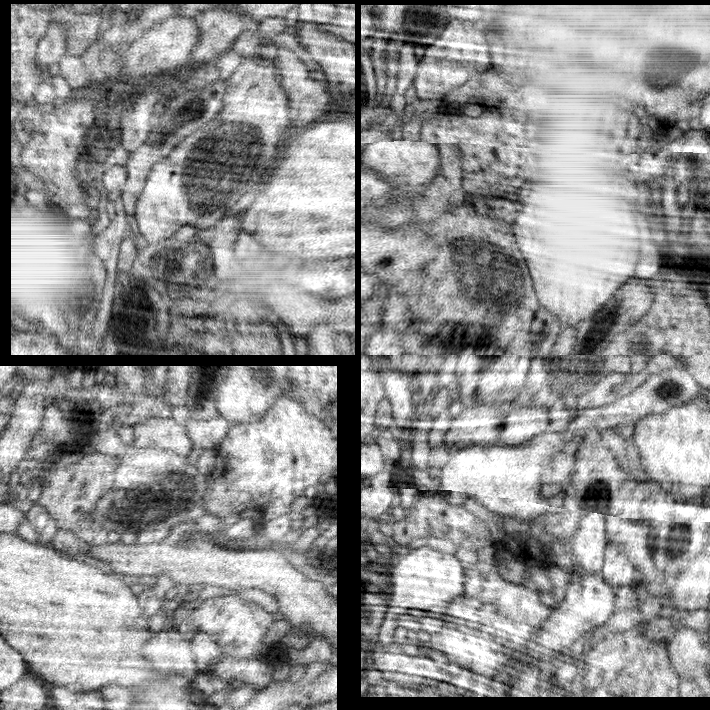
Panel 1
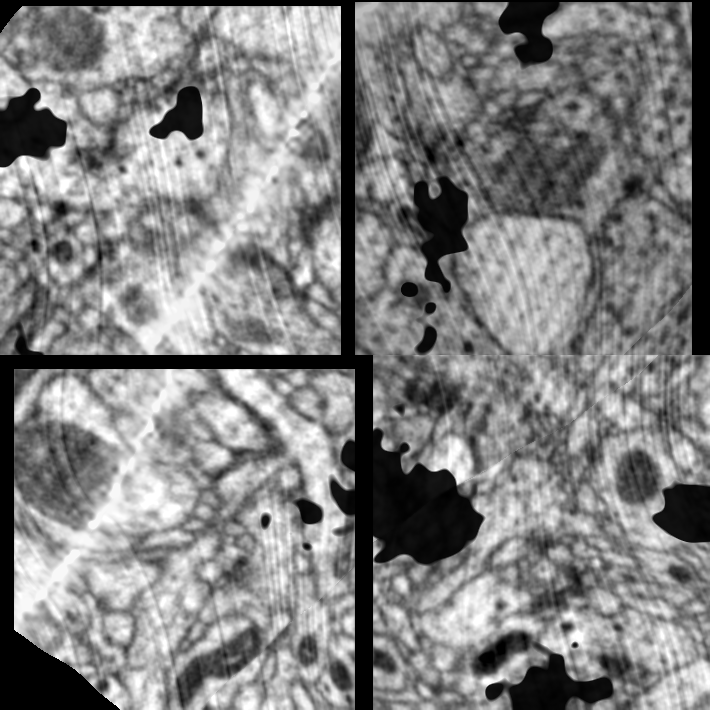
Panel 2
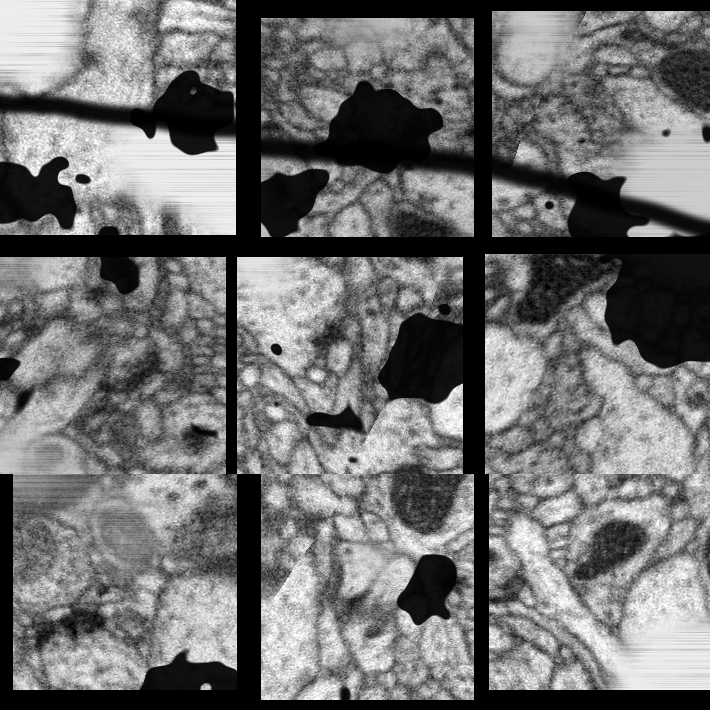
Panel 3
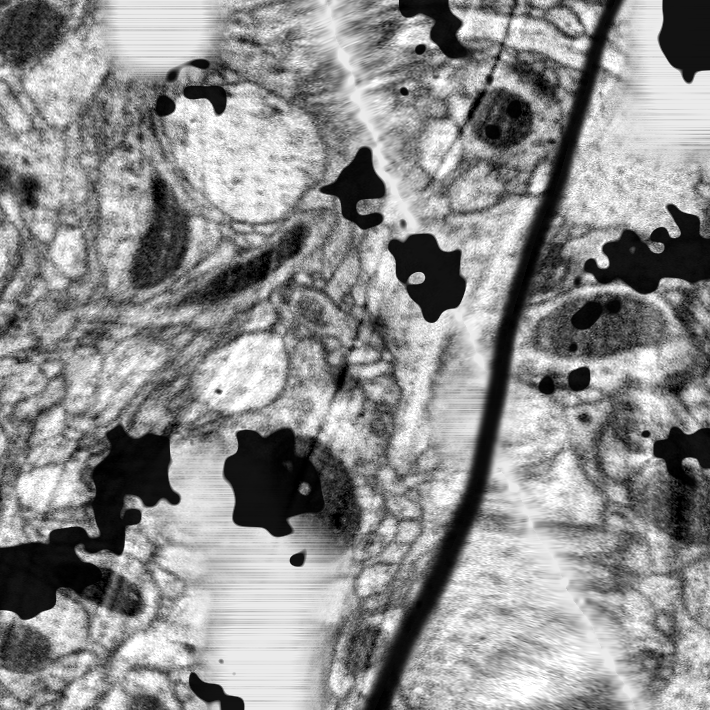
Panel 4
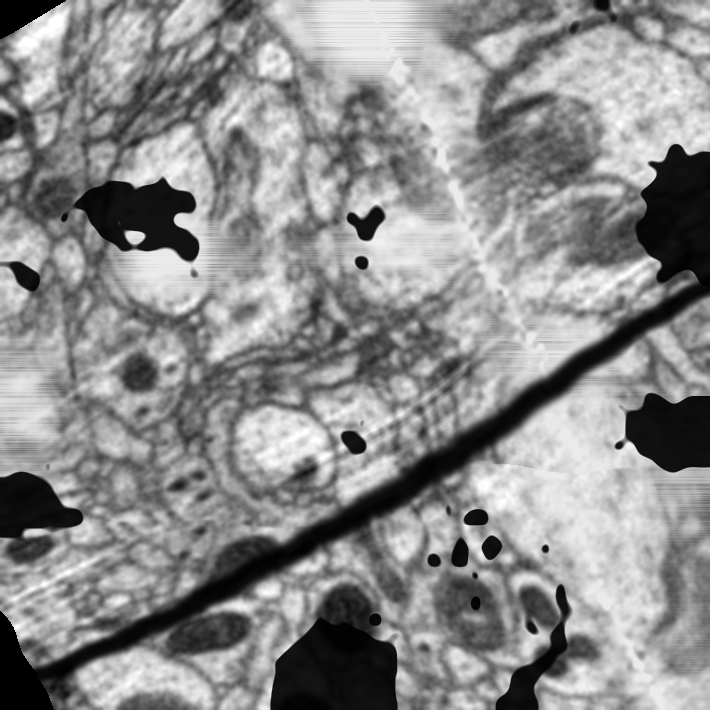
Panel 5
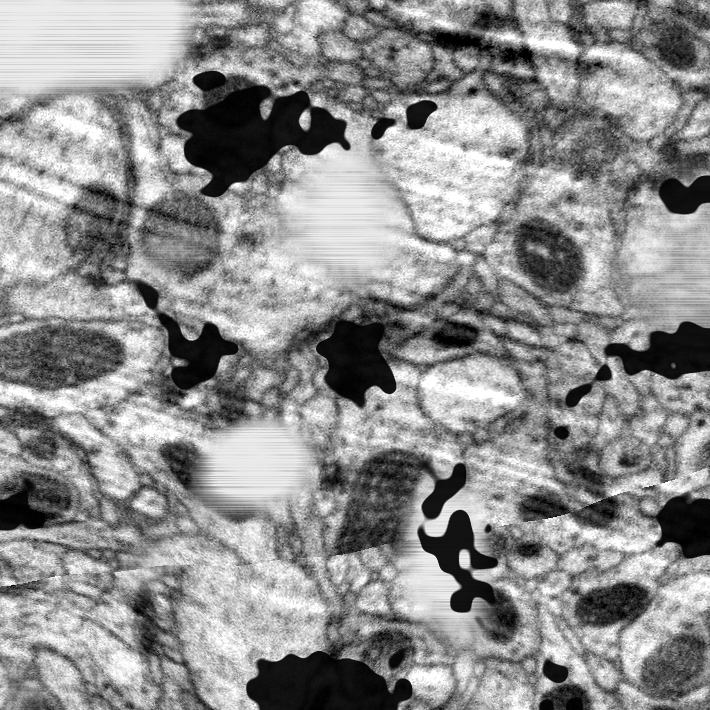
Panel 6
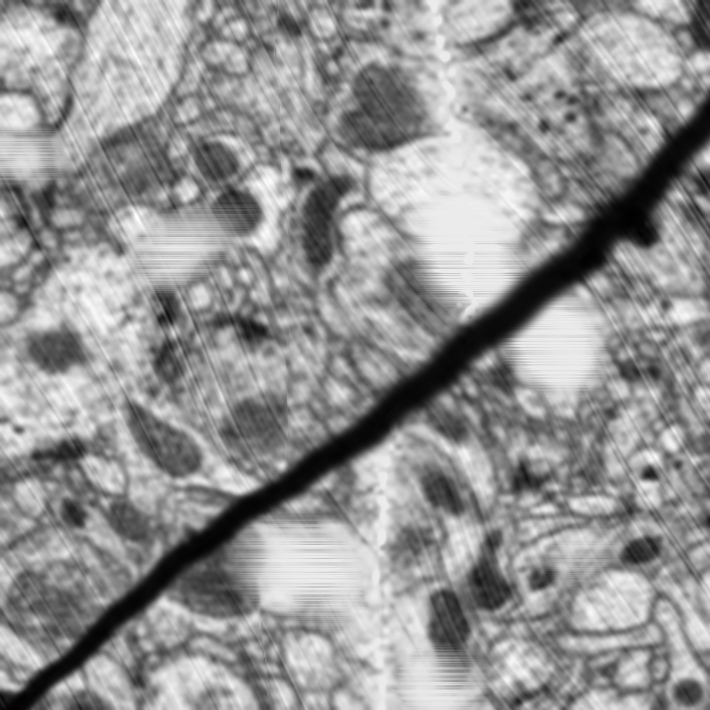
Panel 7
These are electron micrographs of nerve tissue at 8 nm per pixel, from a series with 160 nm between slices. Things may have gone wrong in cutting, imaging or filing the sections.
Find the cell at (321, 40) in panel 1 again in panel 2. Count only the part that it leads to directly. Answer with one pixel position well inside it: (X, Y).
(117, 585)

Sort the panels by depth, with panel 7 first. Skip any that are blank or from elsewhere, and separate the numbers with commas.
7, 2, 1, 3, 4, 6, 5

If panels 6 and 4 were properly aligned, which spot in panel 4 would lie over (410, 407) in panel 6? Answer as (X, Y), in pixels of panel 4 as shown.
(291, 386)

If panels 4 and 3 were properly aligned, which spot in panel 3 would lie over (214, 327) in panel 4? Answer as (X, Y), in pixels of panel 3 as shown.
(554, 304)

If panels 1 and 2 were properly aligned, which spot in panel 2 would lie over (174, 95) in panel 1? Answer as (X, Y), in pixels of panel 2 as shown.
(196, 437)

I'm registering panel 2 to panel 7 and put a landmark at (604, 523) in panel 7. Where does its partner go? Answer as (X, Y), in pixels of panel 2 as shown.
(411, 679)

